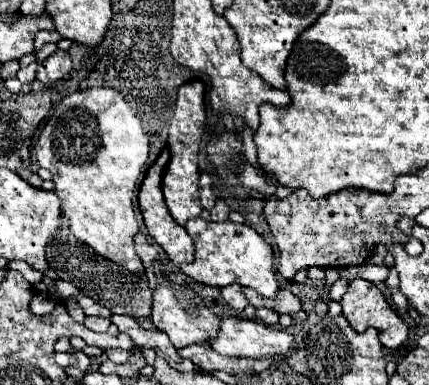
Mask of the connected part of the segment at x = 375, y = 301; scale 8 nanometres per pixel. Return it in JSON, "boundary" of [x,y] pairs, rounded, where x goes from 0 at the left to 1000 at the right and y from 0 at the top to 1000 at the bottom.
{"boundary":[[[828,725],[823,735],[814,735],[809,761],[795,777],[795,797],[800,797],[800,818],[814,834],[814,844],[841,865],[855,849],[874,849],[883,860],[883,881],[897,901],[907,906],[925,906],[944,891],[949,870],[953,870],[953,849],[944,834],[935,834],[935,823],[911,803],[911,792],[897,782],[893,761],[879,751],[879,740],[846,730],[846,725]]]}

